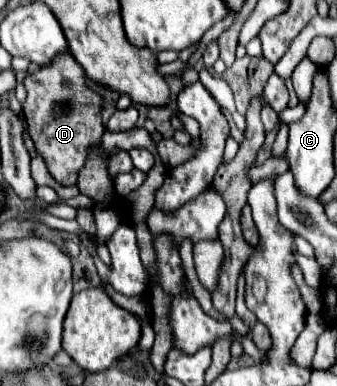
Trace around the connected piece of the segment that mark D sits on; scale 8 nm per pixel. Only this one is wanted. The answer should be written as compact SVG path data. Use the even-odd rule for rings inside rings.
M61 54L61 58L55 58L49 62L49 66L43 66L37 72L27 74L23 80L27 88L27 100L23 104L23 112L27 118L27 126L37 150L37 156L43 158L49 174L63 186L75 186L79 170L85 164L87 148L97 144L103 136L101 126L101 98L93 90L85 86L85 72L81 66L67 54ZM69 100L71 112L69 114L57 114L57 102Z

